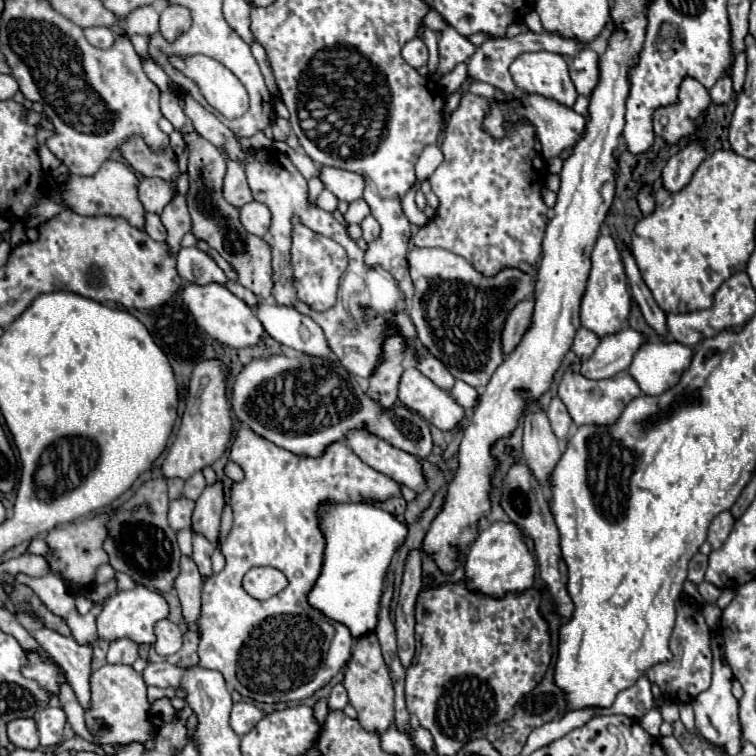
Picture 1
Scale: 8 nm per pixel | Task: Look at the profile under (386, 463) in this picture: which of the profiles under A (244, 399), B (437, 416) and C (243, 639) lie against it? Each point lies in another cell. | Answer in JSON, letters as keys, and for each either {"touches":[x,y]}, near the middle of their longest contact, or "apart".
{"A":{"touches":[386,441]},"B":"apart","C":{"touches":[371,466]}}

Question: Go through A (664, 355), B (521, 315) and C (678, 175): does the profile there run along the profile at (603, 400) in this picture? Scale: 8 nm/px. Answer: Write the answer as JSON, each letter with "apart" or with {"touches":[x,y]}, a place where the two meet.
{"A":{"touches":[636,381]},"B":"apart","C":"apart"}

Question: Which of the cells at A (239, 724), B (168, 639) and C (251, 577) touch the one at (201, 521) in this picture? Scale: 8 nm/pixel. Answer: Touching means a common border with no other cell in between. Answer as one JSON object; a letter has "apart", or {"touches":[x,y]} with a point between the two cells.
{"A":"apart","B":"apart","C":"apart"}

